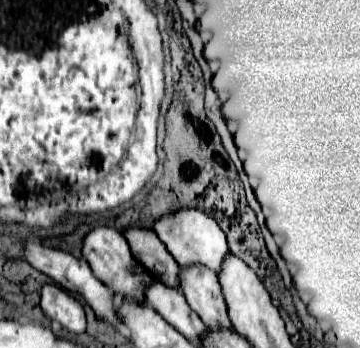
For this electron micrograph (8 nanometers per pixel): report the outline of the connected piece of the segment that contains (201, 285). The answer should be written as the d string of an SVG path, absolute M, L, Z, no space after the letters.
M195 266L195 270L183 268L183 272L183 294L187 298L187 304L199 314L203 324L209 330L233 330L217 276L209 270L203 270L203 266Z

